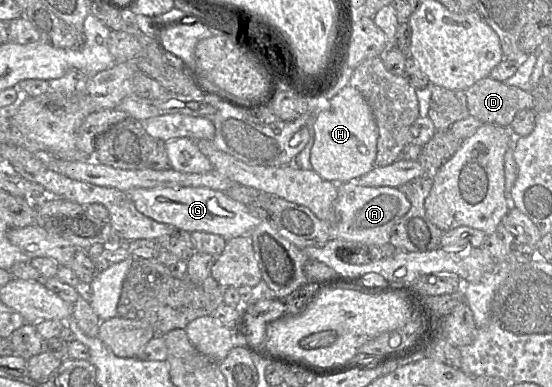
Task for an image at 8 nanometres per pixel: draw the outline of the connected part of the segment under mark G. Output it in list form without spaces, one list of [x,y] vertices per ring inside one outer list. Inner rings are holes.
[[[206,187],[136,188],[127,193],[136,209],[143,215],[189,233],[207,232],[219,235],[228,241],[250,235],[260,222],[246,205],[232,199],[225,192]]]

